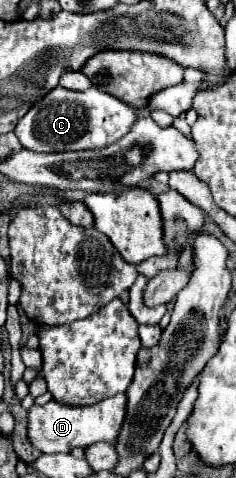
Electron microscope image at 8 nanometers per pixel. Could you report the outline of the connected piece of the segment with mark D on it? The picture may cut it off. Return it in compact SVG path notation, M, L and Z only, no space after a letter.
M126 395L104 399L104 403L96 403L92 407L64 407L56 401L48 401L42 407L32 405L32 409L28 409L28 439L40 453L70 453L74 447L84 449L98 441L114 443L124 419L124 407Z

